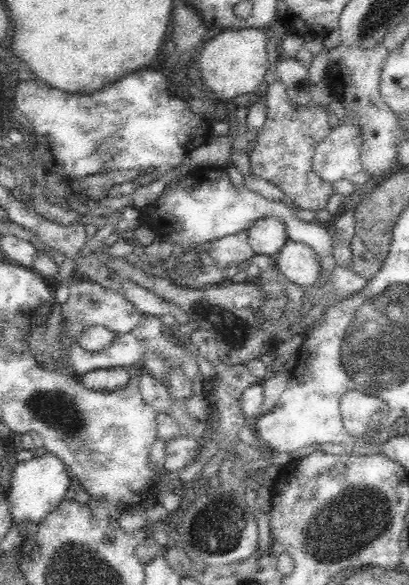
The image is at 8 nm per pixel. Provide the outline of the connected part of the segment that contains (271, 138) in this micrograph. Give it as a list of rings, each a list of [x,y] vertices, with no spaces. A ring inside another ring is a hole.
[[[277,81],[271,82],[271,85],[269,83],[267,91],[262,93],[262,97],[267,104],[267,120],[262,129],[252,135],[258,142],[256,142],[256,147],[248,152],[251,174],[284,190],[288,202],[295,208],[312,211],[325,209],[330,196],[334,194],[334,186],[332,183],[322,180],[313,171],[313,160],[318,144],[325,140],[332,130],[328,124],[329,112],[326,108],[316,104],[296,108],[295,104],[291,102],[286,87]]]

